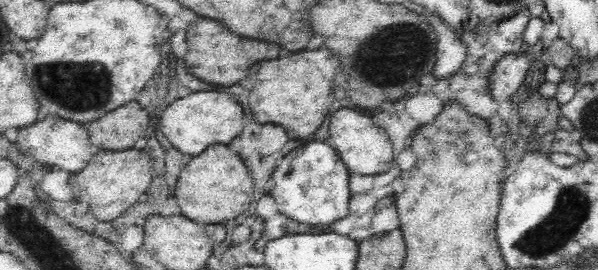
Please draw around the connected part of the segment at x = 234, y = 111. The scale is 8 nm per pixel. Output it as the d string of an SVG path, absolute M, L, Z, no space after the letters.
M198 91L190 97L175 100L166 110L160 111L161 129L168 142L180 153L200 155L209 145L229 145L242 133L244 115L242 107L230 99L226 93L218 91Z

